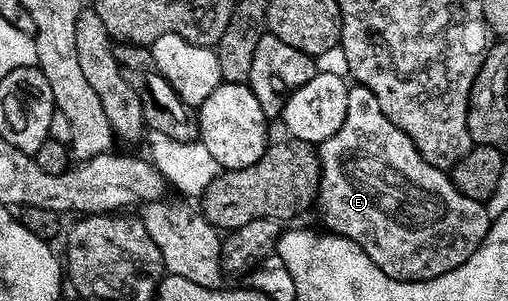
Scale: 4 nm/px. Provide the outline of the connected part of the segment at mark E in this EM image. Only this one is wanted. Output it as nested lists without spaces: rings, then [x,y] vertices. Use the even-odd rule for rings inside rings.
[[[358,84],[352,85],[347,92],[347,111],[343,123],[337,132],[333,132],[333,136],[329,136],[325,141],[318,143],[317,153],[319,156],[319,196],[317,199],[317,211],[319,210],[319,218],[324,222],[326,229],[331,234],[344,234],[349,240],[353,240],[363,253],[369,255],[373,260],[373,264],[377,264],[377,268],[381,268],[381,272],[385,272],[385,276],[396,278],[402,282],[424,282],[427,278],[442,278],[445,272],[449,272],[453,268],[457,268],[465,260],[469,260],[469,256],[473,256],[473,252],[477,247],[482,246],[487,230],[492,224],[492,219],[487,217],[487,207],[477,200],[469,200],[469,196],[461,193],[451,182],[451,175],[446,170],[438,170],[433,164],[429,164],[429,160],[425,160],[425,156],[415,146],[415,142],[411,136],[393,124],[385,112],[381,110],[381,105],[377,102],[376,96],[369,88]]]

